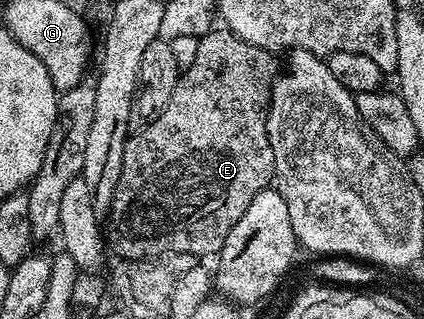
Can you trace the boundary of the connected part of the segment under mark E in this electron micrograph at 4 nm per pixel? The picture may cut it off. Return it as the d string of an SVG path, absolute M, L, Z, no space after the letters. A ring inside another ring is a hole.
M213 28L200 35L195 46L192 63L183 67L174 96L162 108L162 116L137 129L124 144L122 176L118 176L118 188L114 188L112 203L106 211L106 246L117 254L117 259L160 260L170 253L219 255L226 236L230 236L230 228L250 208L250 200L269 189L273 181L274 148L270 148L266 132L272 84L264 82L262 72L254 74L254 54L250 52L246 60L246 43L227 28Z

